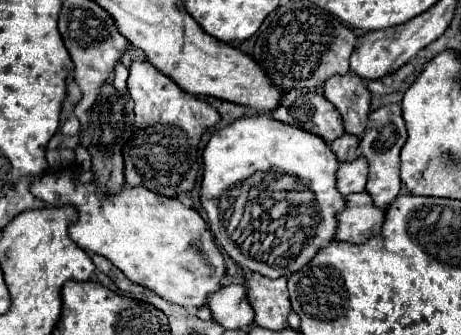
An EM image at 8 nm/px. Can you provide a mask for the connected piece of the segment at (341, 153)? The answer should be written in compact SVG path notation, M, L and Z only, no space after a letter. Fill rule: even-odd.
M344 133L330 147L340 161L354 161L358 157L358 143L360 143L360 137Z

